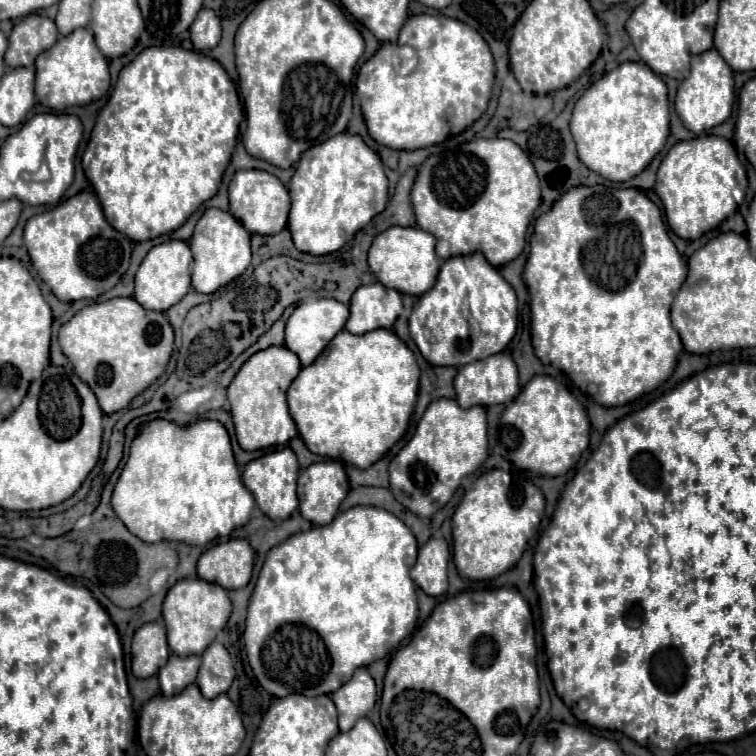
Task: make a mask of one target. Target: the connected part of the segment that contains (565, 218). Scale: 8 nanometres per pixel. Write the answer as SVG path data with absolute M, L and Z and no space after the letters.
M576 186L570 188L556 204L542 214L534 224L534 238L530 240L530 254L522 272L522 280L530 292L530 308L532 308L532 346L536 356L544 364L552 364L558 370L566 372L568 378L588 396L592 396L602 406L624 406L646 392L652 392L662 382L670 378L676 368L678 352L682 350L682 342L678 332L670 324L670 304L686 280L686 260L678 254L674 242L670 240L660 208L638 188L606 188L606 186Z

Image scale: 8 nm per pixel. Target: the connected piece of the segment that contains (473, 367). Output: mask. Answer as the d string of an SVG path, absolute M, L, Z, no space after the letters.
M500 352L500 354L488 356L484 360L476 360L472 364L466 364L464 368L460 368L454 378L454 388L456 388L456 402L462 408L508 404L520 392L518 370L516 370L512 356L508 352Z

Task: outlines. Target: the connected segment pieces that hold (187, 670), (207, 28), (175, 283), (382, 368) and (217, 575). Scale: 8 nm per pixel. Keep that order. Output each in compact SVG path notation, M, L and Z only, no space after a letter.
M170 654L168 664L158 672L162 694L174 696L176 692L182 692L188 684L194 684L198 668L200 668L200 656L196 654L190 656Z
M202 8L194 24L190 26L190 40L194 48L200 52L212 50L220 42L220 34L222 34L222 28L220 28L218 16L212 10Z
M170 240L164 244L154 246L146 258L142 260L138 272L136 272L136 288L134 288L134 298L148 310L158 310L164 312L176 302L184 298L184 294L190 288L190 276L192 276L192 252L188 242L184 240Z
M378 328L376 332L366 332L364 336L352 336L348 330L340 330L322 354L312 364L304 366L296 376L288 388L288 408L310 452L348 462L358 468L368 468L406 432L418 396L418 376L420 370L414 354L394 334L394 330Z
M234 538L206 550L198 560L198 576L226 590L244 588L252 578L254 550L246 538Z

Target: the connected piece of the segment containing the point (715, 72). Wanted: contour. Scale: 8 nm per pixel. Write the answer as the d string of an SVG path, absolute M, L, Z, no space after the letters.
M714 48L708 52L702 52L700 56L692 56L690 76L684 82L680 82L678 94L674 100L674 106L676 106L676 112L682 120L682 124L688 130L692 130L694 134L710 130L710 128L722 124L730 116L732 102L734 102L732 70L728 68L728 64L724 64L722 56Z

